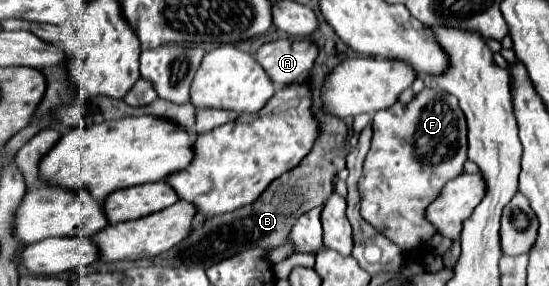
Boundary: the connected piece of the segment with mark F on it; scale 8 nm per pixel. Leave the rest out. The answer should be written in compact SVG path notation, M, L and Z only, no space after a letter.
M424 88L408 104L398 100L394 106L378 110L372 128L372 146L358 182L360 214L402 250L418 248L436 234L434 226L424 220L424 208L448 180L462 174L468 148L464 112L456 96L438 88Z

